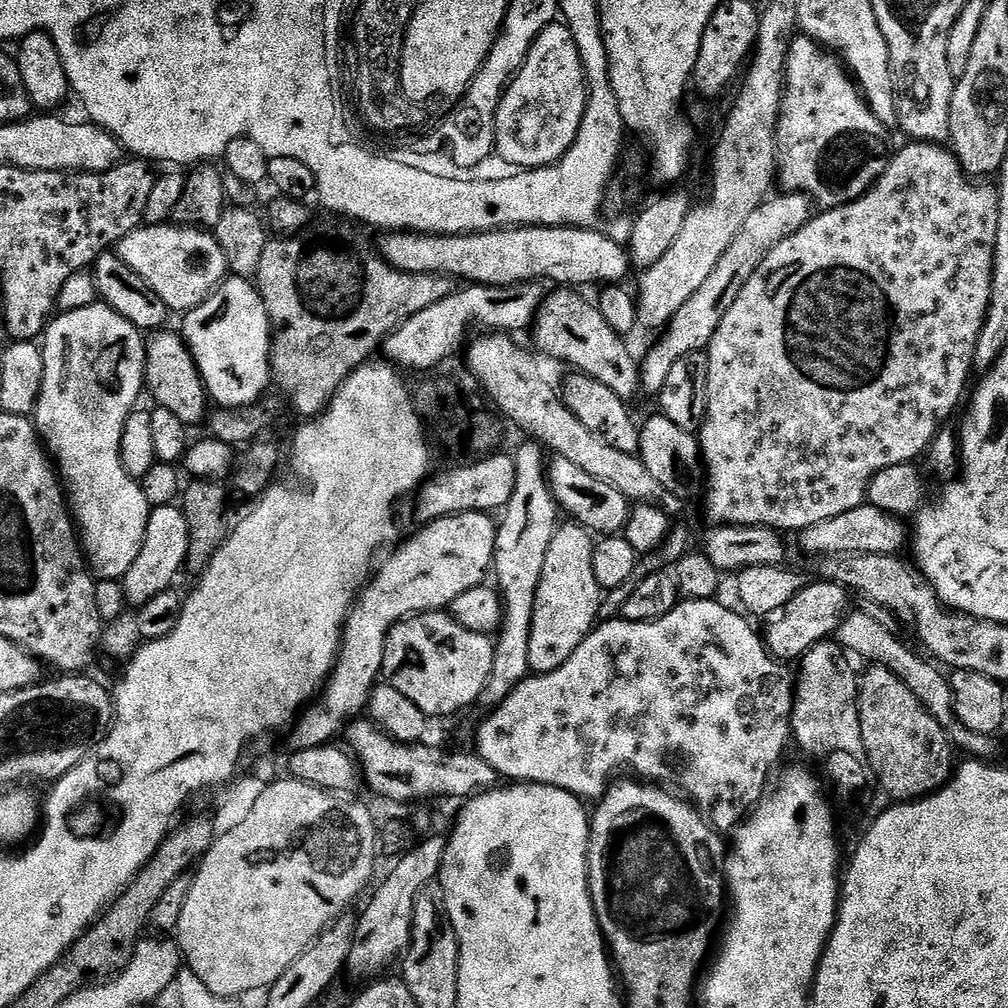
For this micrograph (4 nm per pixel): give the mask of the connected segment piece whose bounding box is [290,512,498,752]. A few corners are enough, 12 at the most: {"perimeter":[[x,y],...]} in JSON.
{"perimeter":[[489,513],[443,516],[379,561],[295,751],[365,715],[394,625],[489,579]]}

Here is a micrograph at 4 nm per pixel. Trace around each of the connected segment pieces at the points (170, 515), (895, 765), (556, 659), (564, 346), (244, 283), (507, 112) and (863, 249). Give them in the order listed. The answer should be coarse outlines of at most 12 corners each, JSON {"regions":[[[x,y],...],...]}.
{"regions":[[[183,511],[148,513],[146,538],[123,578],[129,605],[173,587],[188,563]],[[892,671],[858,706],[869,769],[893,801],[951,780],[951,737]],[[559,525],[530,626],[530,669],[553,672],[600,620],[594,536]],[[560,286],[530,328],[553,362],[641,395],[640,364],[593,301]],[[229,275],[183,313],[209,397],[257,403],[274,329],[255,283]],[[546,26],[501,98],[494,151],[518,170],[575,142],[588,85]],[[908,142],[708,343],[713,525],[861,508],[965,399],[998,188]]]}

